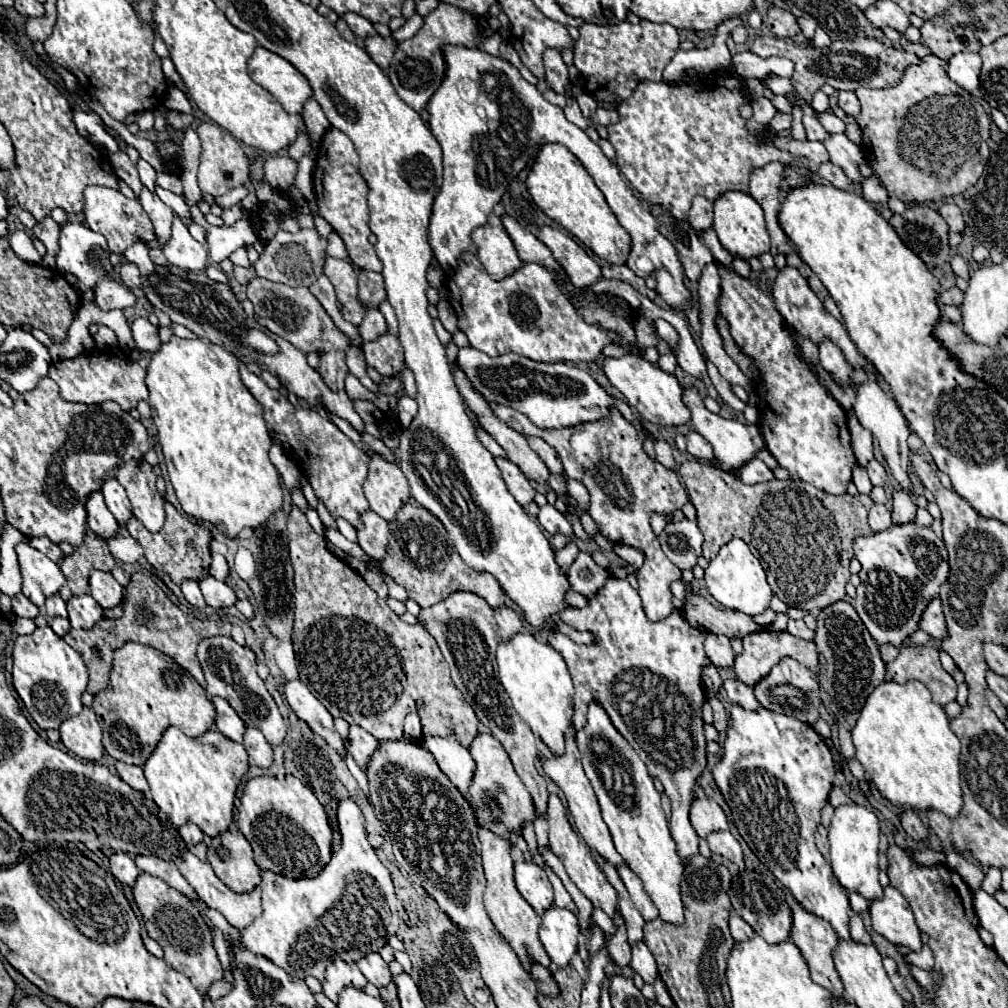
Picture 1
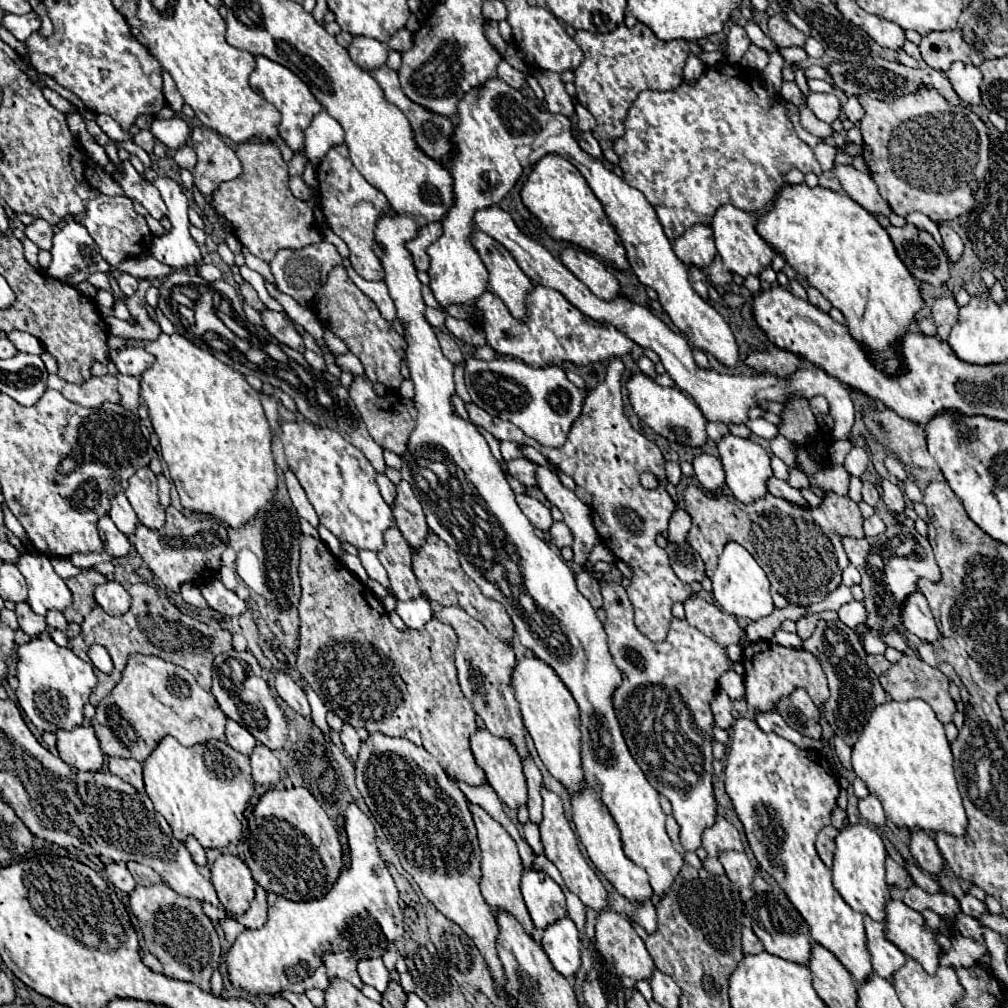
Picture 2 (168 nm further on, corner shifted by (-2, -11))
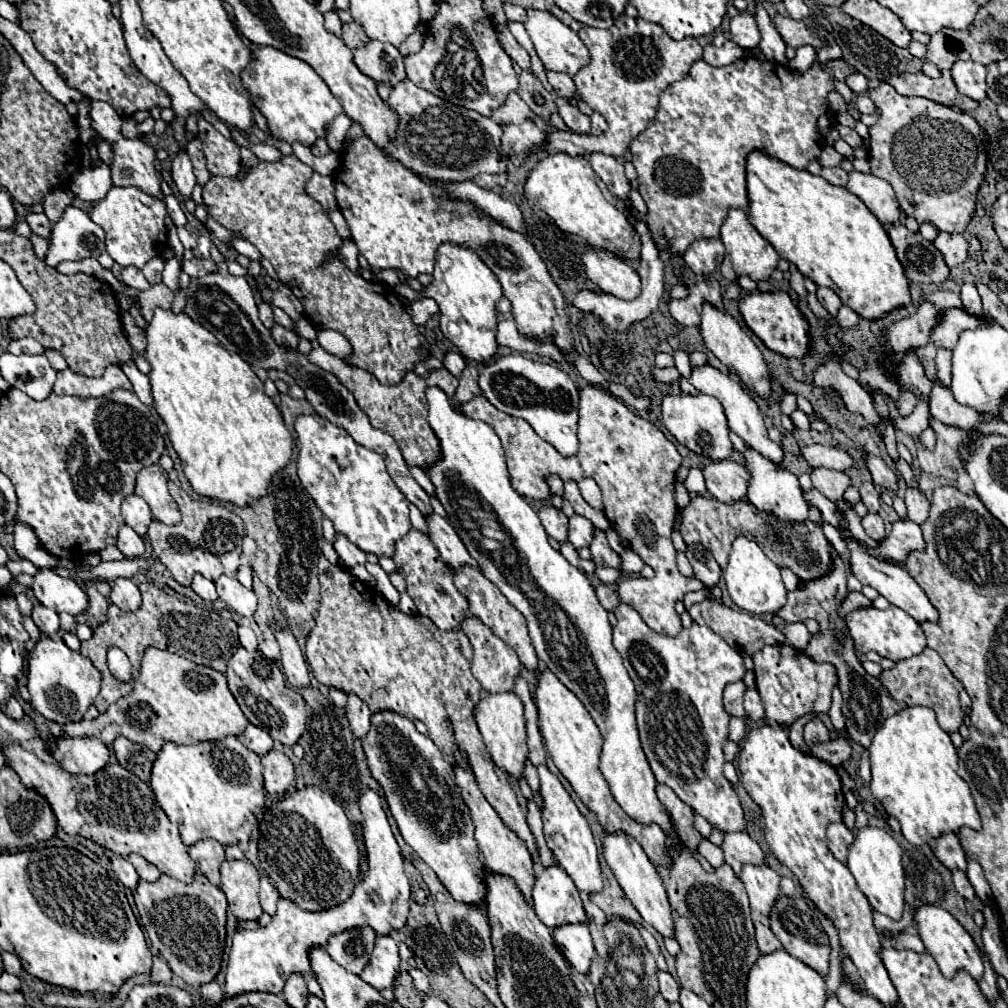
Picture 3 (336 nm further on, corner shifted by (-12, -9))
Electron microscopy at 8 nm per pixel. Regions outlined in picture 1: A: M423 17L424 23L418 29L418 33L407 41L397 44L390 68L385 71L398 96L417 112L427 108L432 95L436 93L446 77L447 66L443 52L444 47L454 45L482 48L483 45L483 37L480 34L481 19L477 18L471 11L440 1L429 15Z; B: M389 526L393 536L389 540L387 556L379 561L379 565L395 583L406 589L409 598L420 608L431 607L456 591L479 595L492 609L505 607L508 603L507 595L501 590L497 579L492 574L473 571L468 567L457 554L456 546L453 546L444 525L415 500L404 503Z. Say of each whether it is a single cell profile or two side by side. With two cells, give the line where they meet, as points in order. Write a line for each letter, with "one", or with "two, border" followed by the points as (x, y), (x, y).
A: one
B: one

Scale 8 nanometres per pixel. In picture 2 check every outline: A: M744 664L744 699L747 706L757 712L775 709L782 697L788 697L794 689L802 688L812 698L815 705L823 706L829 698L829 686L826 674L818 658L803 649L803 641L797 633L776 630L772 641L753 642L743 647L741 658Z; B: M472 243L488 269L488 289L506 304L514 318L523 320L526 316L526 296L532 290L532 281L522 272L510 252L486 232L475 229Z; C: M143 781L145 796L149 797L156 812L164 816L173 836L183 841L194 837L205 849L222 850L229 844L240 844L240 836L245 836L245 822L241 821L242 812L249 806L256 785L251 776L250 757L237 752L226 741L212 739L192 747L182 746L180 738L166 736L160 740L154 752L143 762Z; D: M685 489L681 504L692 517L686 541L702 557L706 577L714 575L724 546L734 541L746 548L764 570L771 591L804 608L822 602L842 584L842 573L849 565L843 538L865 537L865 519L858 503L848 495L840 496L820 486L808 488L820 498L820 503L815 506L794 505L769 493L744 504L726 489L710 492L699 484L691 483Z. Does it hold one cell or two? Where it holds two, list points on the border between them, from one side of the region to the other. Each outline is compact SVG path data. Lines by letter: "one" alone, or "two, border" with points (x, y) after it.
A: two, border (772, 641), (786, 647), (802, 648)
B: one
C: one
D: one

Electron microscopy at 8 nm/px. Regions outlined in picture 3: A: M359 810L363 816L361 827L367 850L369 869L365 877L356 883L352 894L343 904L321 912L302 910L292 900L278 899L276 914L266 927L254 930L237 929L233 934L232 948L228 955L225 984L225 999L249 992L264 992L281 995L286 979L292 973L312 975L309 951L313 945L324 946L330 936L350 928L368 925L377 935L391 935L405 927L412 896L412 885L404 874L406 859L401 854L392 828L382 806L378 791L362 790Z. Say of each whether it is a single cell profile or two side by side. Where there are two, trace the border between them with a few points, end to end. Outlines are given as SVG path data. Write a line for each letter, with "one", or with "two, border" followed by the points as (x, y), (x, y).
A: one

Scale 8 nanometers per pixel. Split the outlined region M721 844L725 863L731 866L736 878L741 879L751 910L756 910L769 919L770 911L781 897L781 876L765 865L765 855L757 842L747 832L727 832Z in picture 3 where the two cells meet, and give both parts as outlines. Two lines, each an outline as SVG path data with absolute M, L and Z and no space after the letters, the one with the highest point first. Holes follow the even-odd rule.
M727 832L721 844L725 863L731 866L736 878L741 879L745 865L762 867L765 855L757 842L747 832Z
M745 865L741 881L748 895L751 910L756 910L769 919L770 911L781 897L781 876L772 868Z

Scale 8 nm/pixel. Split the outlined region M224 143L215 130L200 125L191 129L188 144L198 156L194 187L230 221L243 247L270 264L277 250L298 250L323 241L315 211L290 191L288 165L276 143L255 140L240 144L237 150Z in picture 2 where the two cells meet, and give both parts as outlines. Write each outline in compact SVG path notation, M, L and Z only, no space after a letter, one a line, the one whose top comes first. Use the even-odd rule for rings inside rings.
M200 125L191 129L188 144L198 156L193 170L194 187L208 201L223 182L231 182L242 175L243 166L235 150L224 143L215 130Z
M250 141L235 150L242 166L242 175L231 182L223 182L214 191L210 203L230 221L243 247L266 263L277 250L298 250L323 241L321 226L308 201L298 200L289 187L288 165L273 142Z

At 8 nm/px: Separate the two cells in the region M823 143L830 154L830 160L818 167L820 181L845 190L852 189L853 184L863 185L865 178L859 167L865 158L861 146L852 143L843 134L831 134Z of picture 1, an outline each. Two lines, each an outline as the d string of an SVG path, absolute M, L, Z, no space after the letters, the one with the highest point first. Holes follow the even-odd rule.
M831 134L823 143L830 154L829 162L840 167L852 185L863 185L865 178L860 173L859 167L865 158L861 146L852 143L843 134Z
M831 162L822 163L818 167L817 174L820 181L831 183L831 185L840 189L852 189L852 184L848 177L846 177L846 174L844 174L844 171Z

